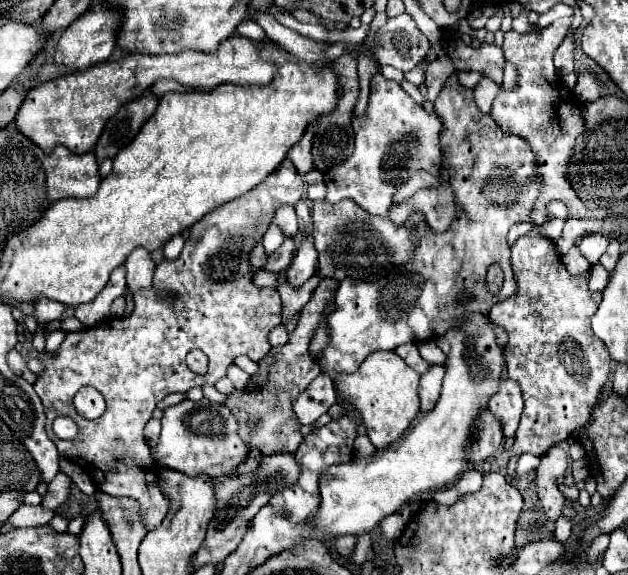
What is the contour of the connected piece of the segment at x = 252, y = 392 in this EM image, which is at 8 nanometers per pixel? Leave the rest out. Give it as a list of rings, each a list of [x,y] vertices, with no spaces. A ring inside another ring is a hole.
[[[325,278],[320,282],[314,290],[308,304],[302,308],[298,324],[294,328],[294,332],[290,334],[290,340],[280,346],[280,348],[272,348],[262,362],[258,362],[258,372],[254,376],[250,376],[248,384],[244,388],[236,388],[232,394],[228,394],[226,398],[226,406],[230,408],[230,412],[236,416],[238,420],[238,434],[240,438],[250,446],[250,452],[246,456],[244,462],[240,462],[230,476],[240,476],[240,474],[252,474],[262,466],[262,460],[266,458],[266,454],[280,454],[280,452],[288,452],[294,454],[298,450],[298,446],[302,444],[302,434],[300,434],[300,422],[294,414],[294,400],[306,390],[308,380],[314,380],[314,376],[320,374],[320,366],[312,362],[312,358],[308,356],[308,344],[312,338],[314,328],[320,322],[322,310],[328,304],[328,300],[333,299],[333,293],[339,286],[339,282],[333,278]]]

